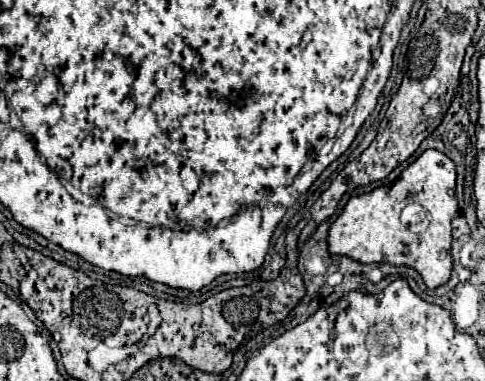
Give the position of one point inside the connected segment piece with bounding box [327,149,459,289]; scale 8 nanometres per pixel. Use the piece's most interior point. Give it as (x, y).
(369, 231)

